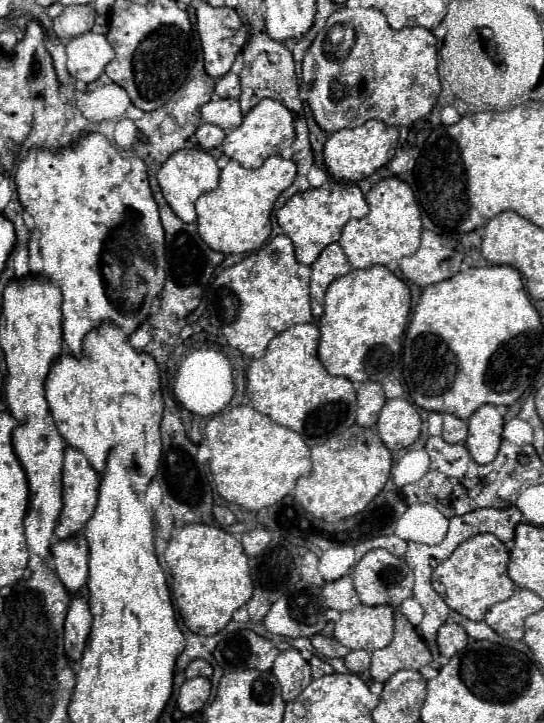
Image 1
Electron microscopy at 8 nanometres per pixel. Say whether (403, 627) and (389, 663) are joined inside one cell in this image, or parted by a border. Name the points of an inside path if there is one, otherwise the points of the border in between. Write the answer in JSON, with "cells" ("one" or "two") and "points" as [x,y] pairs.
{"cells":"one","points":[[394,645]]}

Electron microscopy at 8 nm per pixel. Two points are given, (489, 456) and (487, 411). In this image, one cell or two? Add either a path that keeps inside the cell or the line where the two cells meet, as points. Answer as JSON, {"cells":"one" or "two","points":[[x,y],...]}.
{"cells":"one","points":[[487,435]]}

